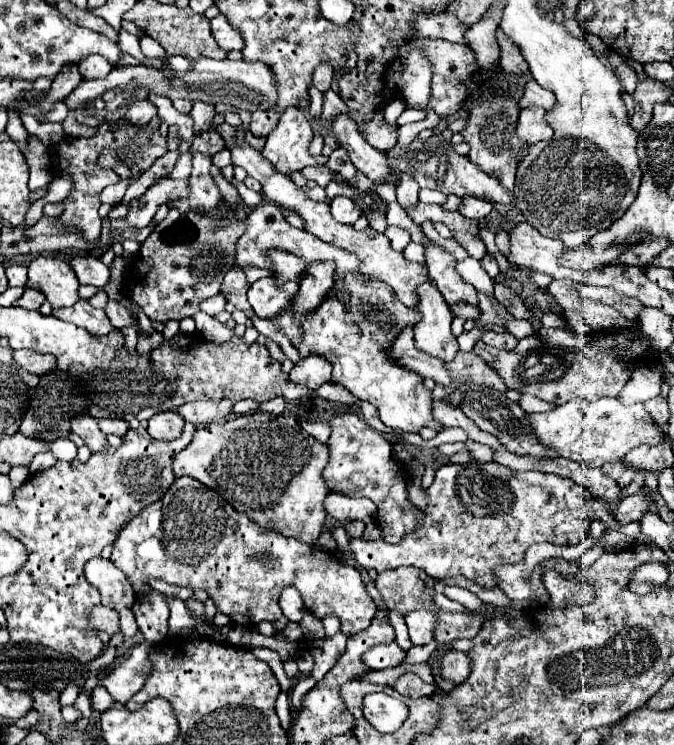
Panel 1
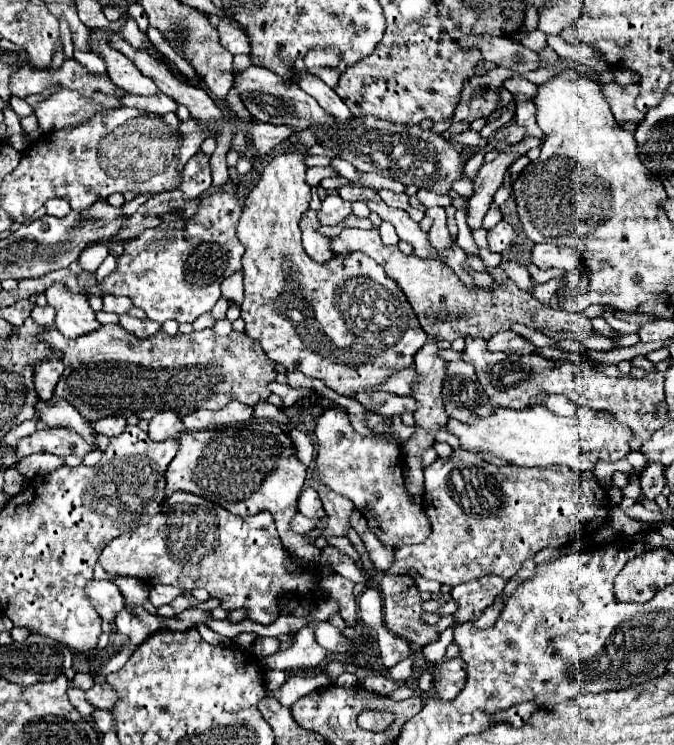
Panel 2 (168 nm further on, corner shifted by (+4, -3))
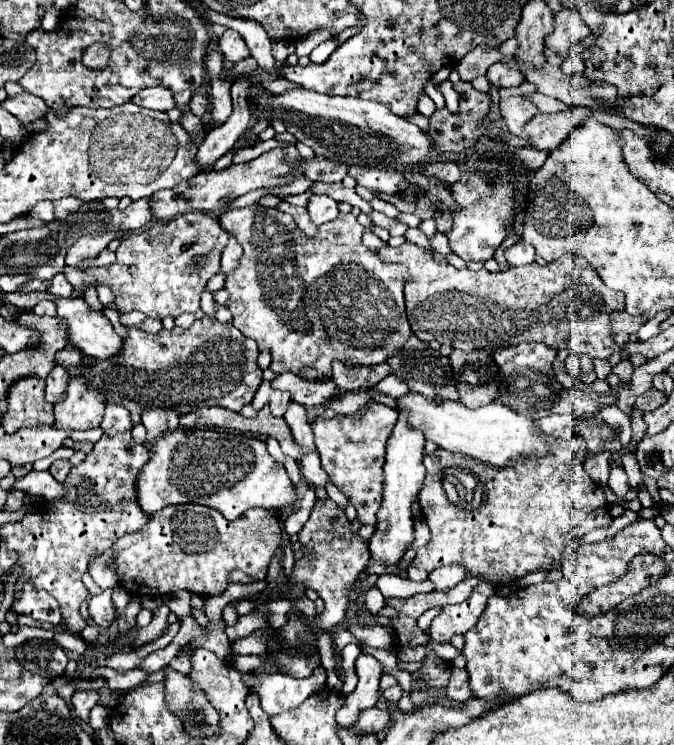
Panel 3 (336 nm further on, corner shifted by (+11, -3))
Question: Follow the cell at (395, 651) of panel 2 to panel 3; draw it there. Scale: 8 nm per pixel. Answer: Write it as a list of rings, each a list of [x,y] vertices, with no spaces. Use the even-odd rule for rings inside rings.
[[[358,655],[356,659],[356,675],[358,687],[348,695],[346,705],[336,713],[336,721],[342,727],[350,727],[362,709],[374,707],[378,701],[378,685],[382,677],[382,663],[370,655]]]

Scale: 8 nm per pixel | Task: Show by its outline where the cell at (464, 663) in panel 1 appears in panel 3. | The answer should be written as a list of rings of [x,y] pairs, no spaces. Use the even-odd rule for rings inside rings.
[[[452,667],[450,681],[446,685],[446,695],[454,701],[466,701],[472,697],[472,691],[468,687],[468,673],[466,669],[456,669]]]

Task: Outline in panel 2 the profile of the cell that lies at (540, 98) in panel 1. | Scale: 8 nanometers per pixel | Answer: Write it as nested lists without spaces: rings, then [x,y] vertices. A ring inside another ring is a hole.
[[[513,75],[513,77],[505,79],[503,87],[505,87],[509,93],[513,93],[513,95],[525,93],[525,95],[529,95],[529,97],[535,97],[535,93],[537,93],[537,85],[531,83],[531,81],[527,81],[527,79],[521,77],[521,75]]]

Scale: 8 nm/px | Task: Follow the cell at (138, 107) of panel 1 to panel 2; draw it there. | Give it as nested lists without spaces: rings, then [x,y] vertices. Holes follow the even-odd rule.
[[[127,93],[121,101],[123,107],[139,109],[139,111],[147,111],[147,113],[157,113],[157,115],[165,115],[165,113],[171,113],[171,111],[177,111],[177,103],[161,93],[161,95],[133,95]]]

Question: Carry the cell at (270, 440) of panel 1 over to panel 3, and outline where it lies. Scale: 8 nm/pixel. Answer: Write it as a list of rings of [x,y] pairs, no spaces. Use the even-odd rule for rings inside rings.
[[[176,429],[162,435],[150,453],[152,457],[136,481],[138,503],[148,515],[166,505],[200,503],[232,521],[252,507],[280,511],[296,503],[296,487],[286,469],[268,455],[262,439],[216,429]]]

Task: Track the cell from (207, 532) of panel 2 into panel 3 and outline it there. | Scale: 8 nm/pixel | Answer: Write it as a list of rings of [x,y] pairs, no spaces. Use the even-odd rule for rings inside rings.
[[[188,503],[188,505],[172,505],[164,507],[162,511],[154,513],[146,527],[134,533],[126,533],[120,537],[120,551],[116,551],[114,557],[114,569],[120,577],[120,581],[132,591],[132,595],[144,597],[158,597],[158,595],[168,595],[180,589],[188,589],[190,593],[198,595],[222,595],[228,587],[228,575],[234,569],[242,569],[246,575],[250,575],[256,581],[266,579],[268,563],[282,541],[282,531],[278,517],[268,511],[268,509],[248,509],[242,517],[236,521],[228,521],[220,515],[216,509],[208,509],[204,505]]]

